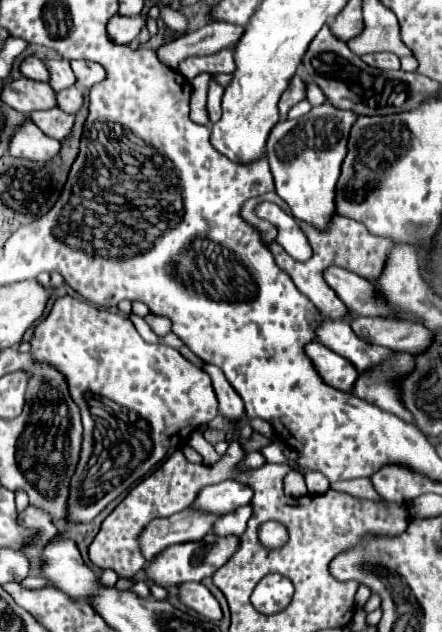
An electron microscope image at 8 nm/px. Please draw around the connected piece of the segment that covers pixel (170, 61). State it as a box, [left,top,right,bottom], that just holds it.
[156,23,242,69]

